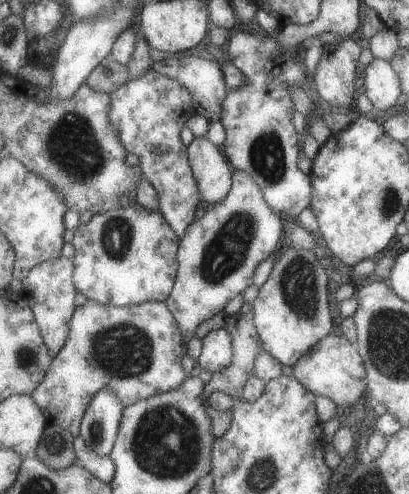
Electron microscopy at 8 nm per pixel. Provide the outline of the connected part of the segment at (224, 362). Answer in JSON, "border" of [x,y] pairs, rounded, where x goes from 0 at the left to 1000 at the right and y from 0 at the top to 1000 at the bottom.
{"border":[[[550,666],[518,668],[491,692],[484,741],[494,749],[511,749],[518,757],[550,747],[567,723],[562,676]]]}

